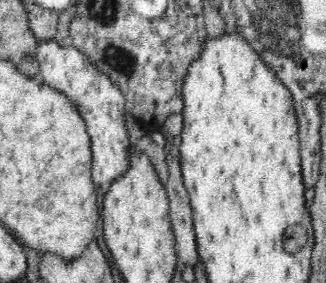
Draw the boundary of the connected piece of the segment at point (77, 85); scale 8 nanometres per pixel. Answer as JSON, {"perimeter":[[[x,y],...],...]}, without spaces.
{"perimeter":[[[39,41],[35,57],[38,67],[38,78],[53,89],[65,94],[71,104],[77,108],[83,118],[93,145],[93,181],[99,187],[102,183],[113,183],[130,168],[131,144],[127,126],[125,126],[124,101],[121,88],[99,72],[95,64],[75,46],[60,47],[55,41]]]}

